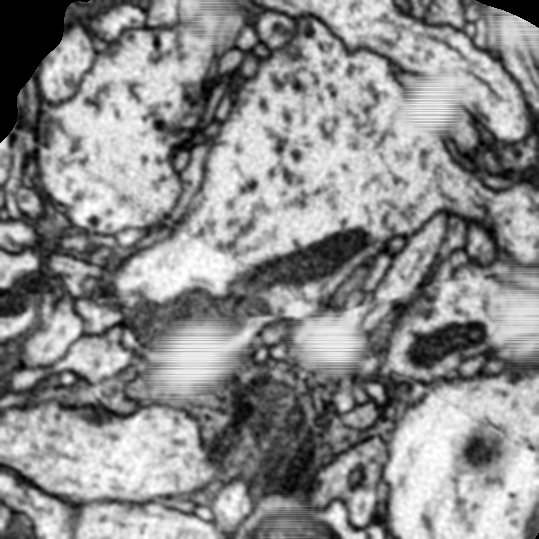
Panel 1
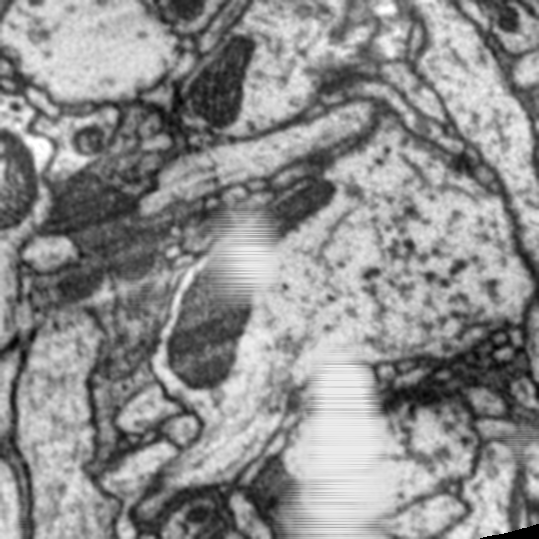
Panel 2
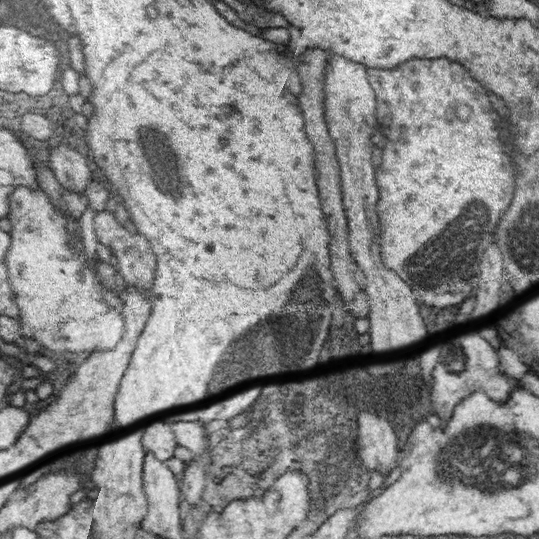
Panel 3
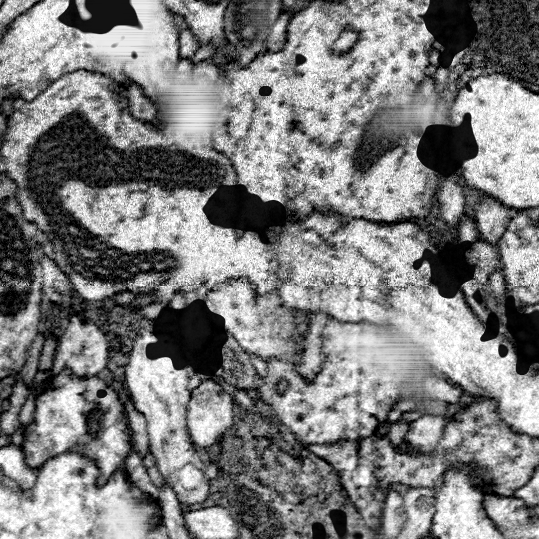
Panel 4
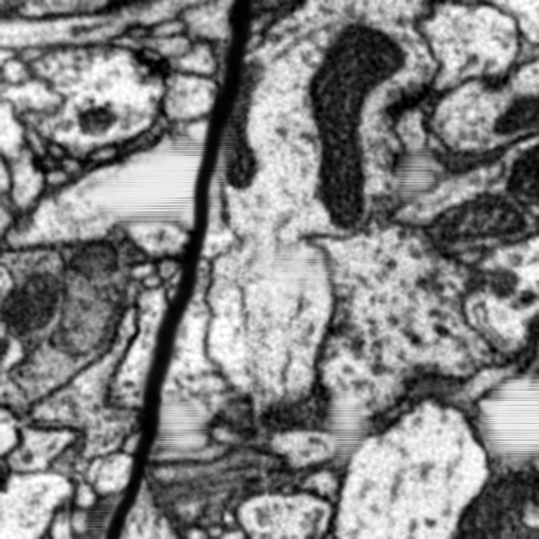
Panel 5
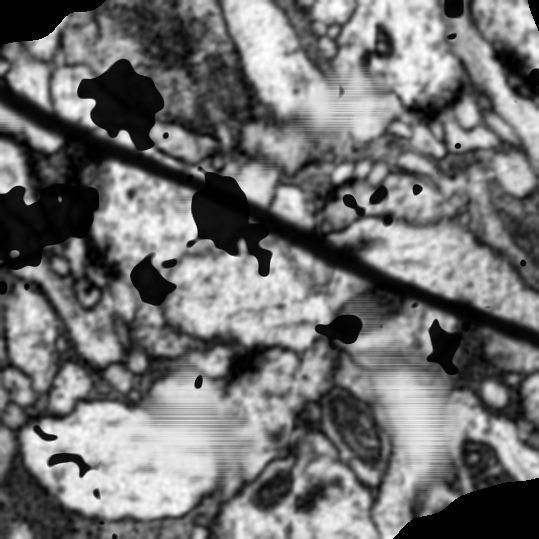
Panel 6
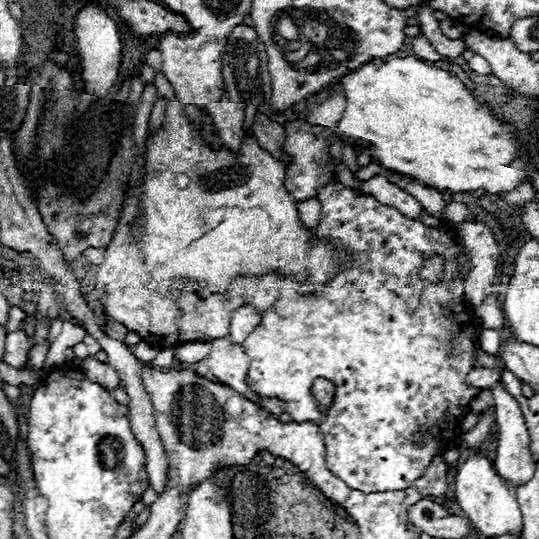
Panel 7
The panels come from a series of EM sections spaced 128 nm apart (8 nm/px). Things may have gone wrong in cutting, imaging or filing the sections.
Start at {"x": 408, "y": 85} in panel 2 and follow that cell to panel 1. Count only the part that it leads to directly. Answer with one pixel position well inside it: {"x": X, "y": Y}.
{"x": 459, "y": 130}

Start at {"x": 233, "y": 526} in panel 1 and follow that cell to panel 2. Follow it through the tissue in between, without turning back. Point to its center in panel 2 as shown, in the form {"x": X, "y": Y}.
{"x": 46, "y": 253}

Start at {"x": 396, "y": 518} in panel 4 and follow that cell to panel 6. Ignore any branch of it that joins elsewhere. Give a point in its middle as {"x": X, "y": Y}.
{"x": 28, "y": 82}

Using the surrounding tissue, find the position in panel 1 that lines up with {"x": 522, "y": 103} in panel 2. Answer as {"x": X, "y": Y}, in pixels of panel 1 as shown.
{"x": 489, "y": 49}

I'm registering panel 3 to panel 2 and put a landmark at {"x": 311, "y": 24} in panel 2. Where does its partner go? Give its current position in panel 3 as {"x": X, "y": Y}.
{"x": 458, "y": 133}

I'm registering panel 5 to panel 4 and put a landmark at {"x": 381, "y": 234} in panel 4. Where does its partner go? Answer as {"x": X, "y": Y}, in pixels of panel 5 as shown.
{"x": 303, "y": 373}

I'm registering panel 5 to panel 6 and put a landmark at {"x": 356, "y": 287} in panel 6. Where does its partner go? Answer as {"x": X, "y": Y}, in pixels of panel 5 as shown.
{"x": 321, "y": 205}

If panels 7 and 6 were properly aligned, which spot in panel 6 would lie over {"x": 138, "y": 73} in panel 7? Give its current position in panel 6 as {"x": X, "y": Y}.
{"x": 454, "y": 385}

